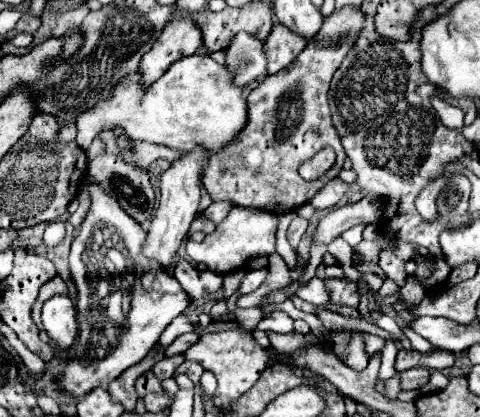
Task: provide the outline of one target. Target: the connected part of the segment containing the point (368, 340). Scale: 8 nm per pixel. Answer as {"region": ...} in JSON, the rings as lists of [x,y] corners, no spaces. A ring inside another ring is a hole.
{"region":[[[364,333],[364,345],[366,345],[366,355],[368,357],[372,357],[372,355],[376,355],[376,353],[380,353],[385,345],[385,339]]]}

